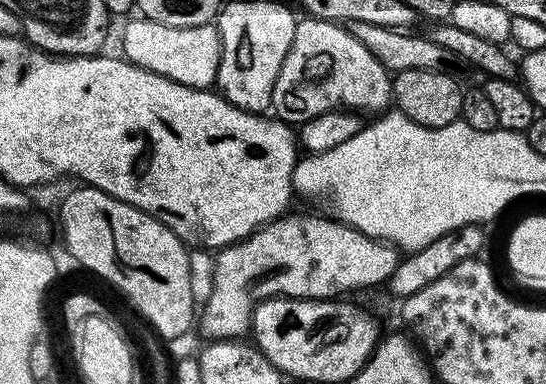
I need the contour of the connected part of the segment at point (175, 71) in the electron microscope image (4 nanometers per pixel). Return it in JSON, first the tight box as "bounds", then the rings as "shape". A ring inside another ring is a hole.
{"bounds":[122,21,220,90],"shape":[[[139,21],[124,26],[122,54],[127,61],[190,88],[207,90],[215,87],[220,63],[220,32],[215,25],[174,28],[157,22]]]}

